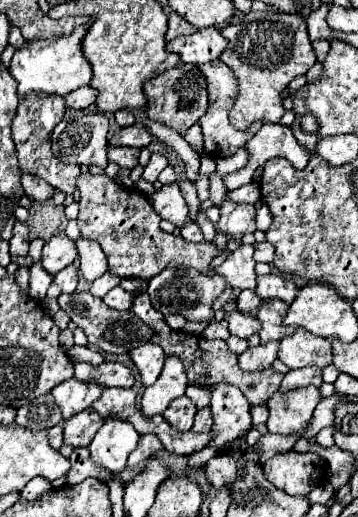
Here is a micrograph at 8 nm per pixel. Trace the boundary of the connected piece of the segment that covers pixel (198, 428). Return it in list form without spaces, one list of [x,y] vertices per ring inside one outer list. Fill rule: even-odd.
[[[204,408],[204,410],[198,410],[196,414],[196,420],[194,420],[194,426],[192,426],[192,432],[200,434],[200,432],[208,432],[212,426],[212,416],[210,416],[210,408]]]

